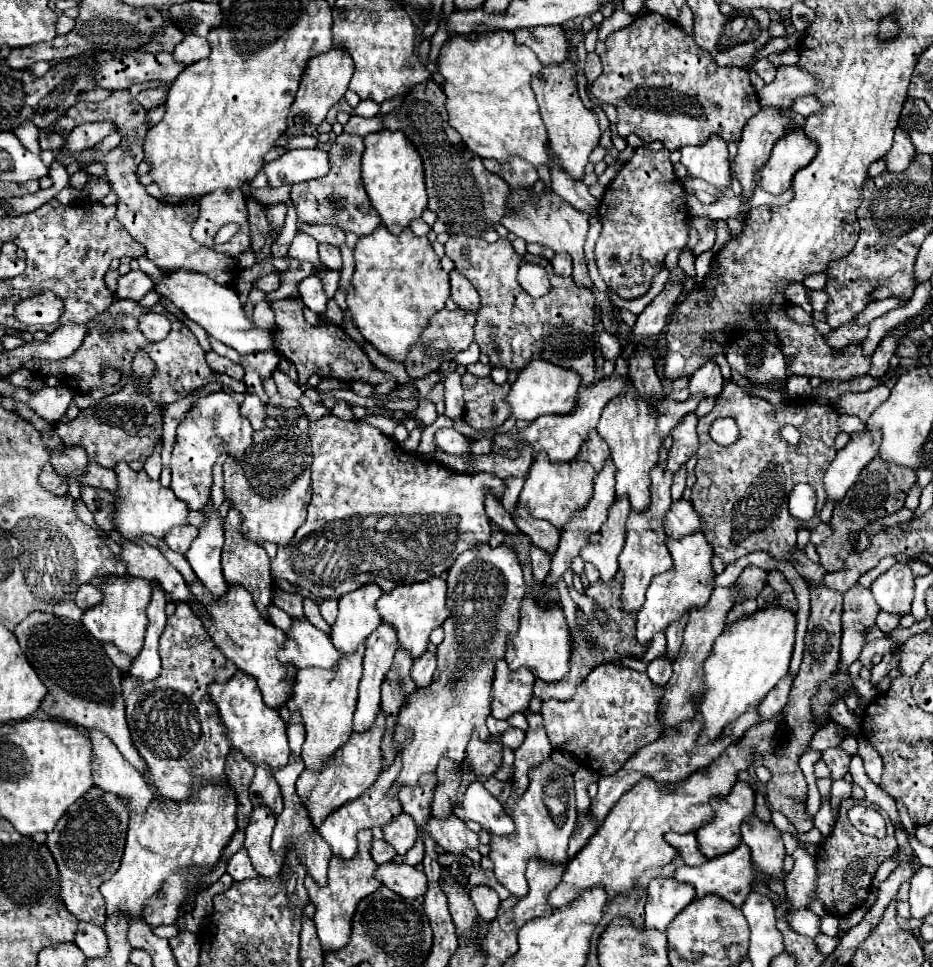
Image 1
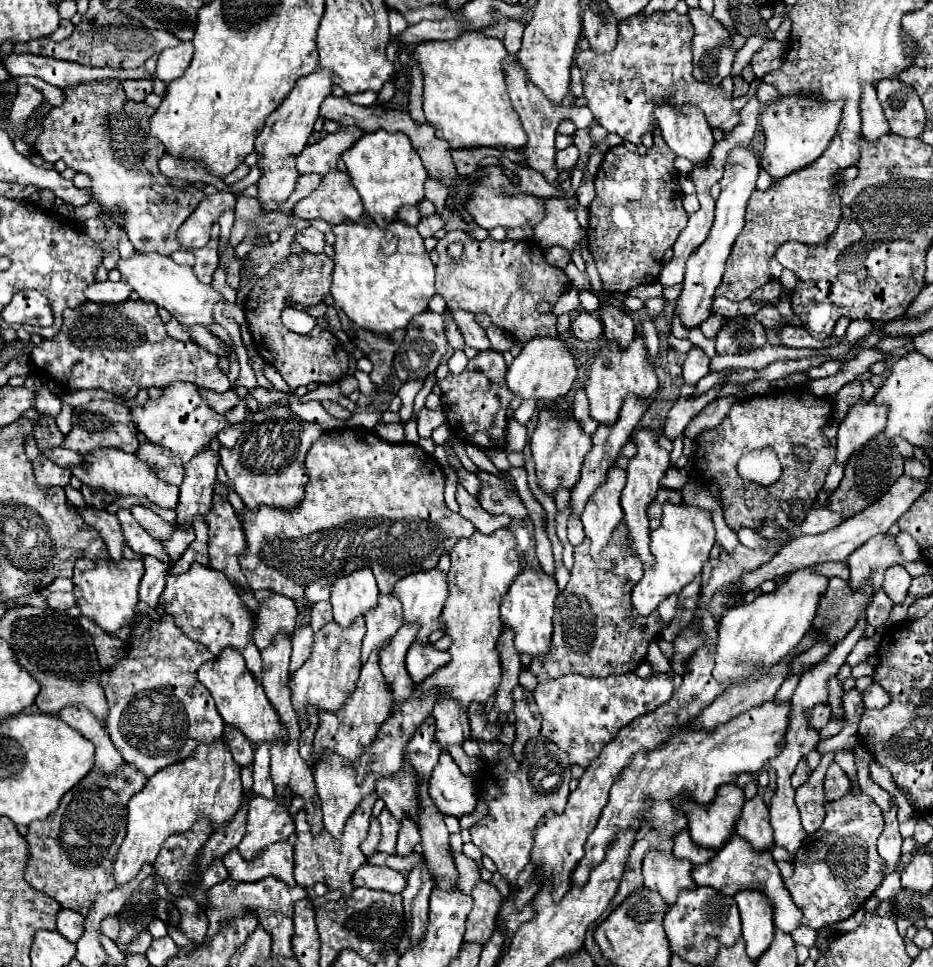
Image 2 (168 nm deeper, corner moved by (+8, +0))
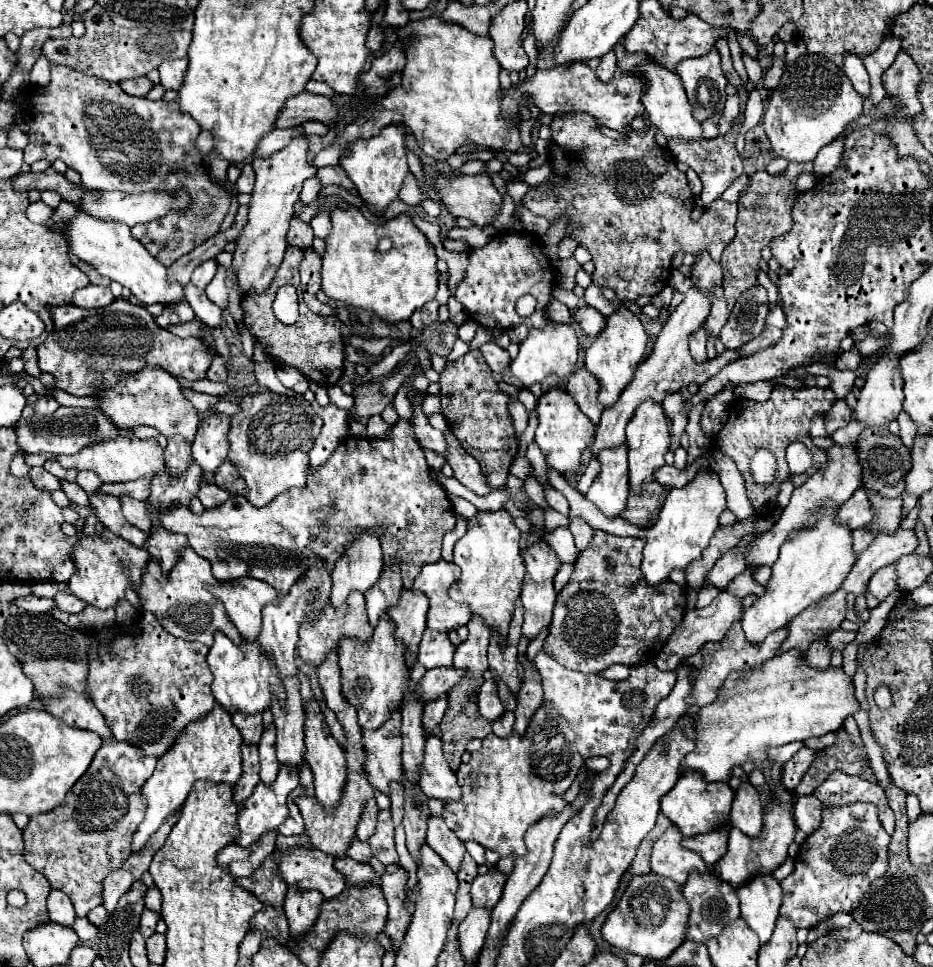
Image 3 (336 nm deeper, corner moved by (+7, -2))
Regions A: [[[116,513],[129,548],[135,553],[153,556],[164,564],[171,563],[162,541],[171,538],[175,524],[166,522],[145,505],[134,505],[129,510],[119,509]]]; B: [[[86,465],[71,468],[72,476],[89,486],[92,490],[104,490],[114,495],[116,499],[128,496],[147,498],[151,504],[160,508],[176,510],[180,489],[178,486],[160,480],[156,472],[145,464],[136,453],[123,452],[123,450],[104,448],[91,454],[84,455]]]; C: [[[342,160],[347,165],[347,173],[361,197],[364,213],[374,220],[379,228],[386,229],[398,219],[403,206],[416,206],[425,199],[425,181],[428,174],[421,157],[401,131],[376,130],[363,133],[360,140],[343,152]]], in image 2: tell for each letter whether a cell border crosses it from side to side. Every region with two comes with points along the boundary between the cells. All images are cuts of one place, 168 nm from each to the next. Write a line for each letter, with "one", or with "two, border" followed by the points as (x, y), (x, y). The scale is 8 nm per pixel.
A: two, border (130, 509), (132, 517), (151, 536), (161, 542)
B: one
C: one

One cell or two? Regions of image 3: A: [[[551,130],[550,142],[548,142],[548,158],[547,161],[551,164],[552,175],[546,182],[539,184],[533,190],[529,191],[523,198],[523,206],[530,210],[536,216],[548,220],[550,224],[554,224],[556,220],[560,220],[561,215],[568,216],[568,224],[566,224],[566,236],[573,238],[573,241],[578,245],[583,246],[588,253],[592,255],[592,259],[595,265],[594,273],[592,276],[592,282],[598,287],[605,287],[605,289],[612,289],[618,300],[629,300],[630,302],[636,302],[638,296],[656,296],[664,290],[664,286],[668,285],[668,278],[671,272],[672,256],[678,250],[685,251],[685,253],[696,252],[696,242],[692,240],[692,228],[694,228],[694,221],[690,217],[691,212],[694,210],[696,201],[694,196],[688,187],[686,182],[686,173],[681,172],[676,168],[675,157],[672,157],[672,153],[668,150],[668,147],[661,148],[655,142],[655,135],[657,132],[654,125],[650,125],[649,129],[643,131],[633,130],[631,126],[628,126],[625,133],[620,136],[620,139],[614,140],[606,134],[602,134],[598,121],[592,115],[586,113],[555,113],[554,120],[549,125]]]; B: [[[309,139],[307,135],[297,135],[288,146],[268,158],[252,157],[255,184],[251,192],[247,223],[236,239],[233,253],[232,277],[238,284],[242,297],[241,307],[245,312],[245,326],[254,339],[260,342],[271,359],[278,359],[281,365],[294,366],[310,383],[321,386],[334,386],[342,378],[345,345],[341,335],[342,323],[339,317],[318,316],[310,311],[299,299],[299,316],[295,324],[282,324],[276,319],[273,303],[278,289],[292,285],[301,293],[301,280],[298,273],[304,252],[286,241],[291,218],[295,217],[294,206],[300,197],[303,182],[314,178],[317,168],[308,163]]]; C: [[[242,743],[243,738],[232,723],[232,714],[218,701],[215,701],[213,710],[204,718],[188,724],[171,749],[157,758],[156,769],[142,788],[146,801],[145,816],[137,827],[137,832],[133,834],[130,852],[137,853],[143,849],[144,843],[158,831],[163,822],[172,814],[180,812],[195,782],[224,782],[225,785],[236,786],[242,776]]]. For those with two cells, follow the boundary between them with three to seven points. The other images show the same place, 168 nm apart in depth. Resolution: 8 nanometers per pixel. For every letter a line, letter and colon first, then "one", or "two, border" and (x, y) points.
A: one
B: two, border (288, 244), (269, 287), (265, 291), (252, 292), (242, 297)
C: one

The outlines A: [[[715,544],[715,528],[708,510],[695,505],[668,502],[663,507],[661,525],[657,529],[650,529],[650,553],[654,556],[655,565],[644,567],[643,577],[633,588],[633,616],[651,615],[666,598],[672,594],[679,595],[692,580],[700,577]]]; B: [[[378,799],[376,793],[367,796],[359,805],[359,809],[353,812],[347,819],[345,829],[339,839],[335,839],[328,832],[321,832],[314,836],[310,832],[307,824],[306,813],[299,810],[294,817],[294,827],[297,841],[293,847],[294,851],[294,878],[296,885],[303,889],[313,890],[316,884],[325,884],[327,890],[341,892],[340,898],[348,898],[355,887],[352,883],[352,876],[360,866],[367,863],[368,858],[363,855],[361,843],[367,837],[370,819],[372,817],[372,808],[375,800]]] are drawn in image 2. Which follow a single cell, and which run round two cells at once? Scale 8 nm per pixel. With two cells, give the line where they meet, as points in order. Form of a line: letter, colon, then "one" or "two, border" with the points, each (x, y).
A: one
B: one

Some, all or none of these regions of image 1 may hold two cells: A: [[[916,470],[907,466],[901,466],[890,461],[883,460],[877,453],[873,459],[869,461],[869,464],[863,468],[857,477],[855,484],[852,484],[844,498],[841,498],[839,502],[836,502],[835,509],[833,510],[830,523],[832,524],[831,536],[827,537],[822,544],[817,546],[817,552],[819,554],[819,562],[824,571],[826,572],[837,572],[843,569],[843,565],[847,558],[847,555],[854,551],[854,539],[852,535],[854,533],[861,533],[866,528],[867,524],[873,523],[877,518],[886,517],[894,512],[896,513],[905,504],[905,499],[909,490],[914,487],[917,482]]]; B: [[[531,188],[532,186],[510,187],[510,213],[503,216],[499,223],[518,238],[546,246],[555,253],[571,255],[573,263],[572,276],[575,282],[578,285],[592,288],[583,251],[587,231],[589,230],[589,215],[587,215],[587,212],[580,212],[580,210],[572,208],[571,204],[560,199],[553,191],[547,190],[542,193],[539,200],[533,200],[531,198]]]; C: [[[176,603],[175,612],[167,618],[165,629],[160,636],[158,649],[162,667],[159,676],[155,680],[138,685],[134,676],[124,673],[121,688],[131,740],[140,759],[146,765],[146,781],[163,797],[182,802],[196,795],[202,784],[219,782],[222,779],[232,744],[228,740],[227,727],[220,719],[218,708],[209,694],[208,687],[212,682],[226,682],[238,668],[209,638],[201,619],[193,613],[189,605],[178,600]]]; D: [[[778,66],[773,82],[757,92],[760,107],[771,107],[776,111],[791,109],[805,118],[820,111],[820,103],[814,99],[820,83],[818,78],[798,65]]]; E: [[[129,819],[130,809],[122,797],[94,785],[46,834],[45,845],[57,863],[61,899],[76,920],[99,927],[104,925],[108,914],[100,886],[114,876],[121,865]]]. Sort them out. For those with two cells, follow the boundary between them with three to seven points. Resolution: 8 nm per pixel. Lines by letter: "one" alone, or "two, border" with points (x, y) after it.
A: one
B: one
C: one
D: two, border (813, 95), (796, 97), (790, 104), (790, 108)
E: one

